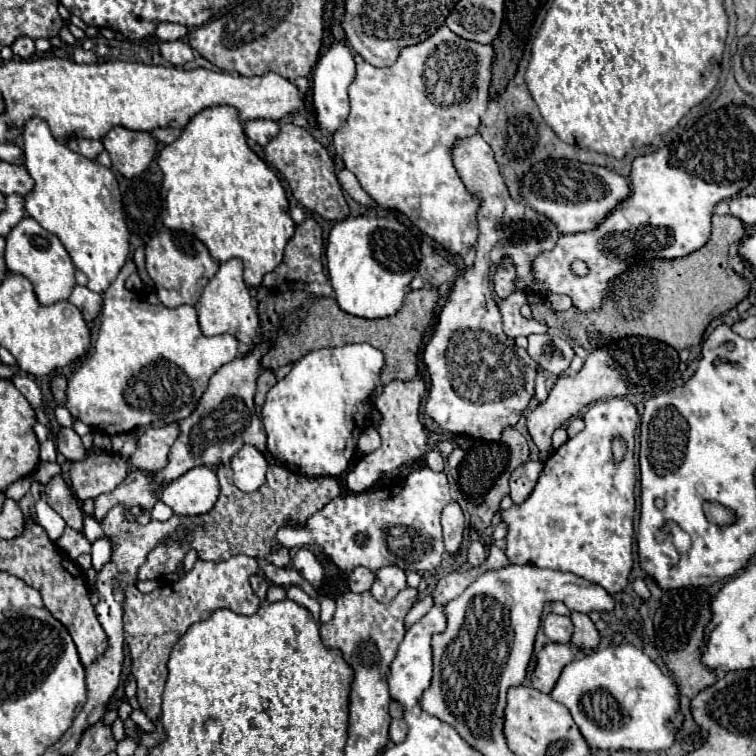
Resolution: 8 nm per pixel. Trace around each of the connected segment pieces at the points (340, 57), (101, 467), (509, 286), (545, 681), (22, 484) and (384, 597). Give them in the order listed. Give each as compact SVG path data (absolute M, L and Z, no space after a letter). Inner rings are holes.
M335 42L317 62L315 72L313 72L313 106L317 112L317 122L323 130L327 132L337 132L347 116L349 116L349 98L347 98L347 88L349 82L353 80L355 74L355 62L353 62L353 54L349 52L349 48L341 42Z
M91 454L83 462L71 464L71 488L79 500L97 498L119 486L125 480L125 474L127 462L119 454Z
M507 258L505 260L505 268L499 268L495 274L495 292L499 298L507 298L513 292L513 282L515 282L515 266L513 262Z
M547 644L539 656L533 672L533 688L543 694L551 694L561 676L561 670L573 662L573 652L567 644Z
M29 477L21 478L8 487L5 491L7 498L13 498L15 501L19 501L30 489L32 479Z
M385 566L381 570L375 572L377 574L377 582L371 586L371 594L379 600L379 602L391 602L401 590L407 588L407 574L403 568L397 566Z

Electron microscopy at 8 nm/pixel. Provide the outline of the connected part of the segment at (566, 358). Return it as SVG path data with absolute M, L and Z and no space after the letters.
M531 334L527 352L543 370L557 376L569 368L575 356L571 344L557 334Z

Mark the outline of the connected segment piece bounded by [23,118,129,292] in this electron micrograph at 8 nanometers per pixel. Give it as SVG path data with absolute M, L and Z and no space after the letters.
M31 118L25 124L23 148L25 168L35 180L33 192L25 196L27 214L63 242L75 268L89 278L87 288L105 292L129 256L129 230L115 174L55 140L41 118Z

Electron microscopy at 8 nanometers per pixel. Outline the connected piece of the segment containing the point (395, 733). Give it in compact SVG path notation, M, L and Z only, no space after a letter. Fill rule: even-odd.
M391 720L391 728L389 728L391 742L399 744L405 740L405 736L407 736L407 724L403 720Z

